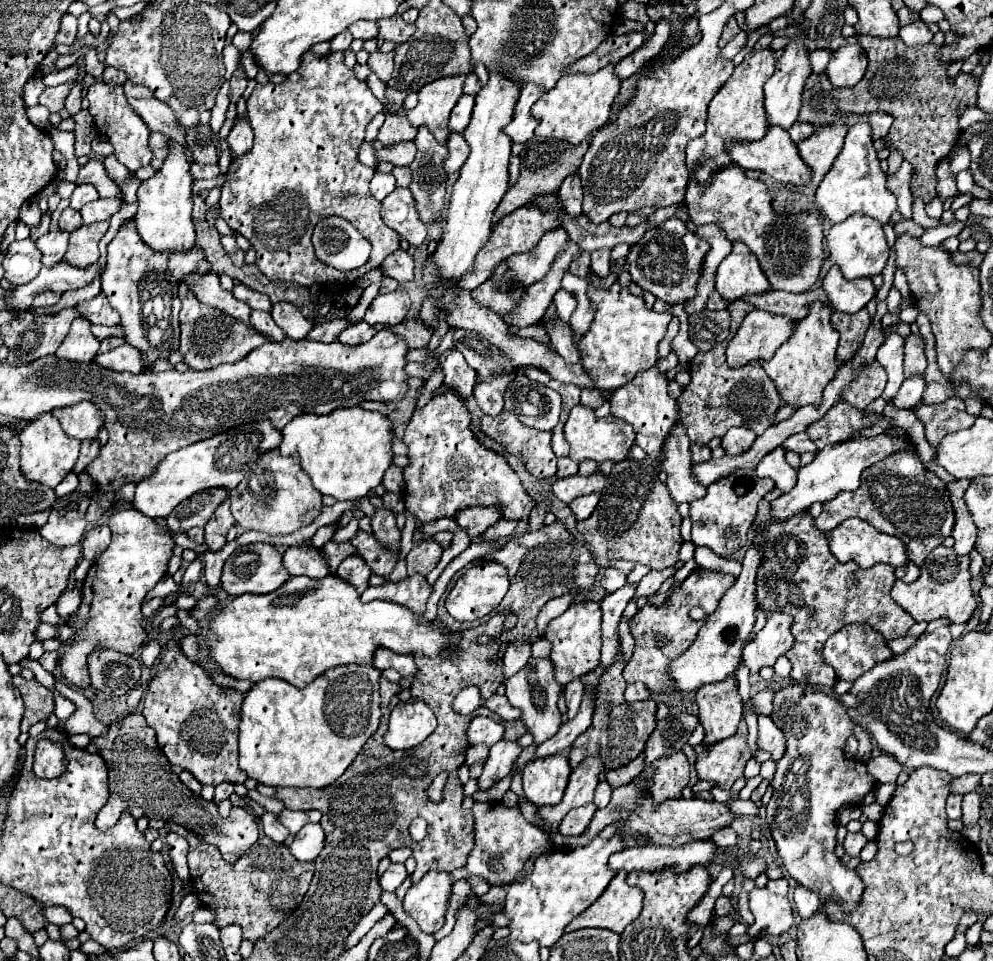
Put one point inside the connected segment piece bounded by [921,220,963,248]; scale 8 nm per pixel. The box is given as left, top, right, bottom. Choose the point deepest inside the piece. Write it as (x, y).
(934, 237)

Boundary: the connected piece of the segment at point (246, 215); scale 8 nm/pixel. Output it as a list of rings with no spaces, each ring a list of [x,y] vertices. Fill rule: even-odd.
[[[331,52],[325,58],[305,54],[297,72],[289,74],[281,84],[257,84],[247,100],[247,116],[255,132],[255,144],[249,154],[231,162],[227,180],[221,188],[219,210],[221,218],[251,242],[257,252],[255,266],[269,280],[297,282],[303,286],[311,286],[313,282],[323,286],[329,282],[351,286],[359,276],[371,268],[379,268],[389,254],[401,248],[399,234],[381,220],[381,202],[377,202],[369,192],[369,182],[375,170],[363,166],[357,158],[367,124],[383,110],[383,102],[373,96],[367,82],[357,80],[353,70],[343,64],[341,52]],[[325,214],[339,214],[341,218],[347,218],[373,246],[369,260],[361,268],[349,272],[349,282],[347,272],[325,266],[313,252],[311,232]]]

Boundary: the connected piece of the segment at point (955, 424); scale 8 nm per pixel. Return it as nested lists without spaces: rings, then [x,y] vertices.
[[[949,398],[947,402],[935,406],[919,404],[913,410],[925,424],[925,436],[931,446],[937,446],[947,432],[971,428],[971,424],[977,420],[973,414],[967,412],[965,404],[957,398]]]

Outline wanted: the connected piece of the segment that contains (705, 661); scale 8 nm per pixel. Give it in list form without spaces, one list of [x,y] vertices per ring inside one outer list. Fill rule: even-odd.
[[[753,546],[747,550],[743,558],[743,570],[735,584],[725,592],[725,596],[719,600],[717,610],[707,618],[705,626],[699,630],[697,640],[685,650],[683,656],[679,656],[669,666],[671,678],[677,682],[677,690],[691,692],[697,690],[701,684],[719,682],[725,680],[729,674],[735,672],[735,668],[741,662],[741,650],[745,646],[745,640],[749,638],[753,624],[755,624],[755,572],[761,562],[761,552]]]

